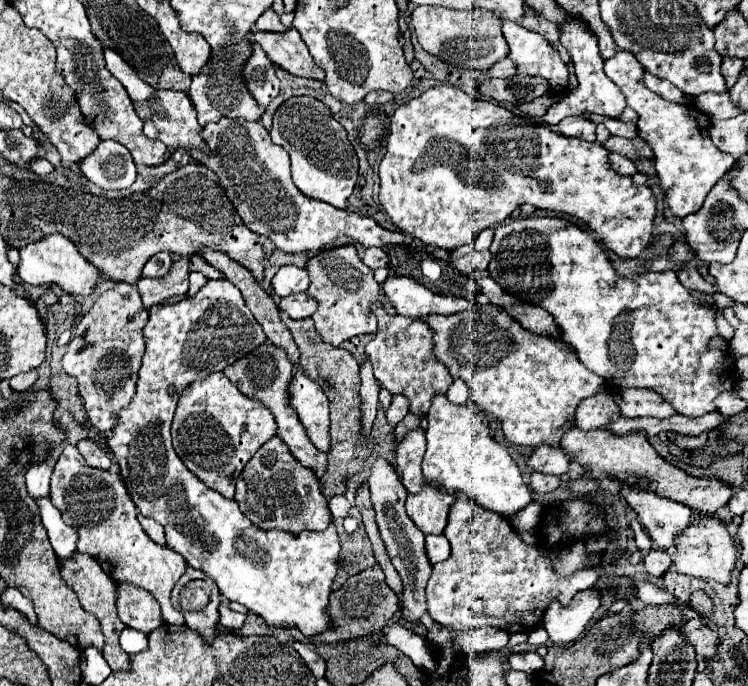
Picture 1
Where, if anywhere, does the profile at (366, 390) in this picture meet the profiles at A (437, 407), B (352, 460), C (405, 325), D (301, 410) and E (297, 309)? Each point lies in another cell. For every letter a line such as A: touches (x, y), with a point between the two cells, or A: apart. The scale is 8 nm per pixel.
A: apart
B: touches (360, 405)
C: touches (372, 370)
D: apart
E: apart

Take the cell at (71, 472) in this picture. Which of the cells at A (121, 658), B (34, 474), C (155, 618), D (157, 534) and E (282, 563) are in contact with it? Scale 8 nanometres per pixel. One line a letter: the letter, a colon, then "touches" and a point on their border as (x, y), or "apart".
A: touches (99, 565)
B: touches (50, 478)
C: touches (150, 592)
D: touches (147, 533)
E: touches (128, 493)

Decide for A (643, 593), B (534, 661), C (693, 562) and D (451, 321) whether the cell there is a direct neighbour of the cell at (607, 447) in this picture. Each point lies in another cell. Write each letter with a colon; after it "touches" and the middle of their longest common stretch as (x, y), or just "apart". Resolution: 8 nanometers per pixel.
A: apart
B: apart
C: touches (704, 511)
D: touches (563, 434)

